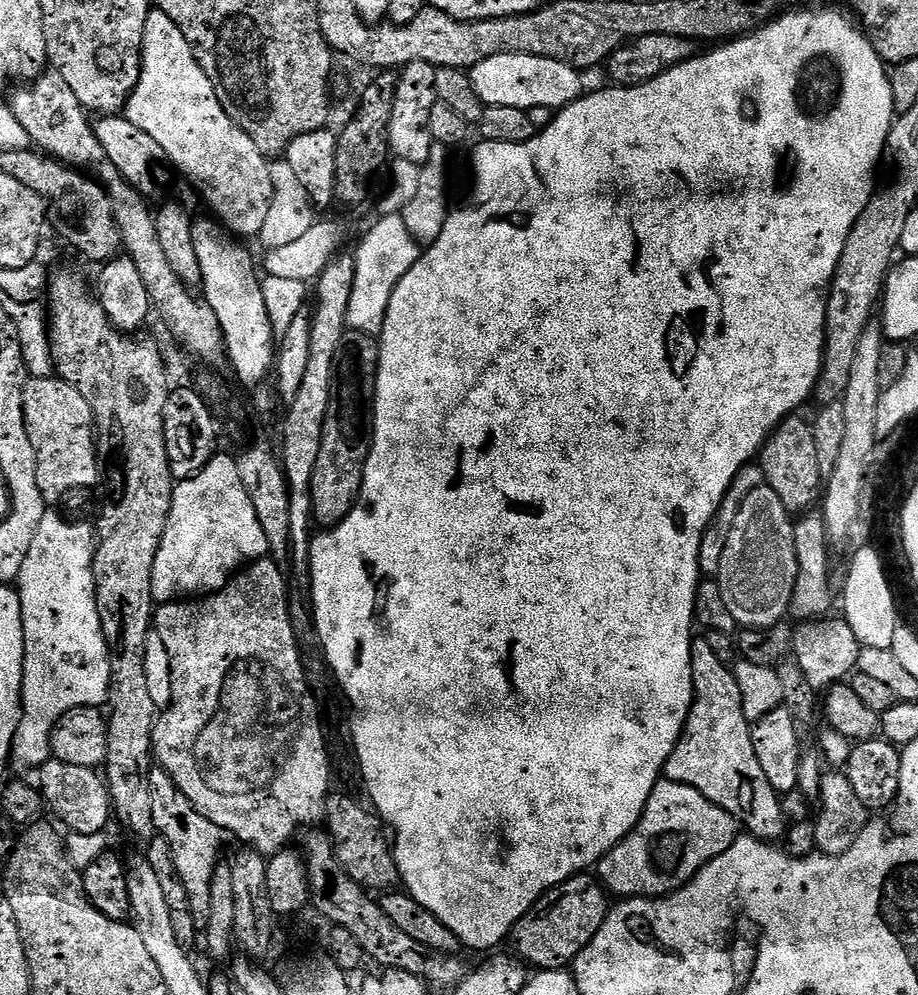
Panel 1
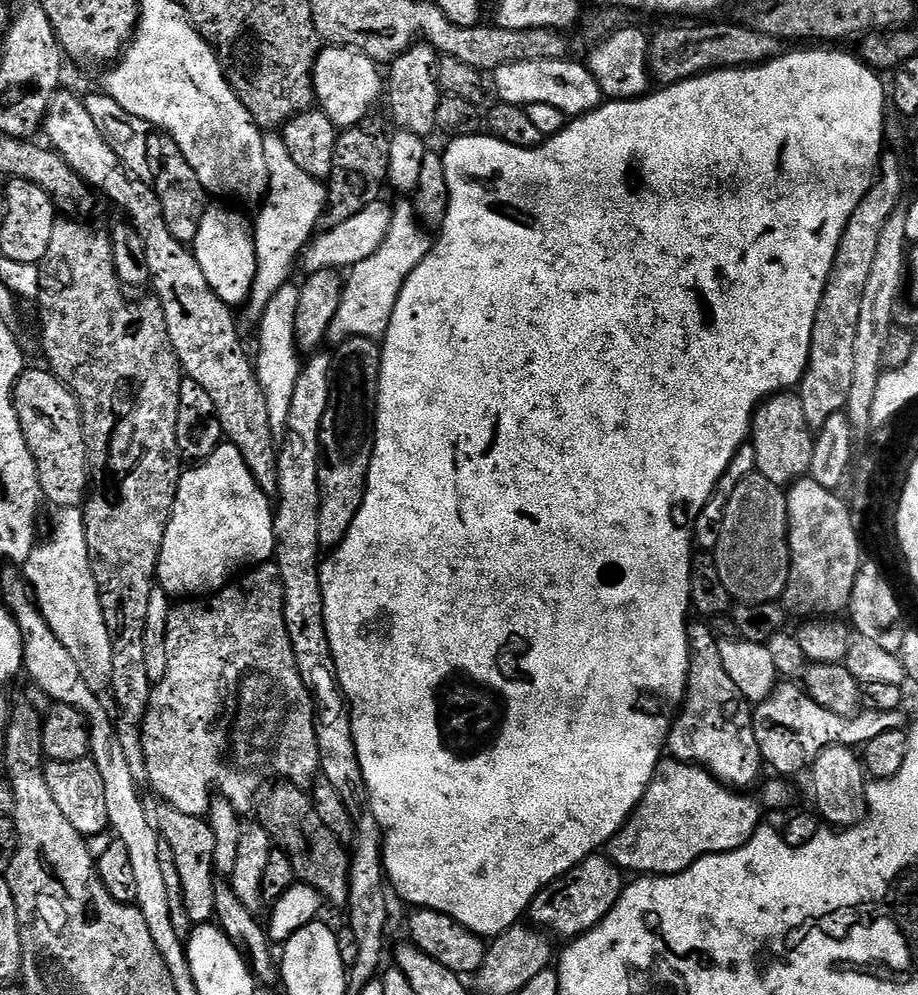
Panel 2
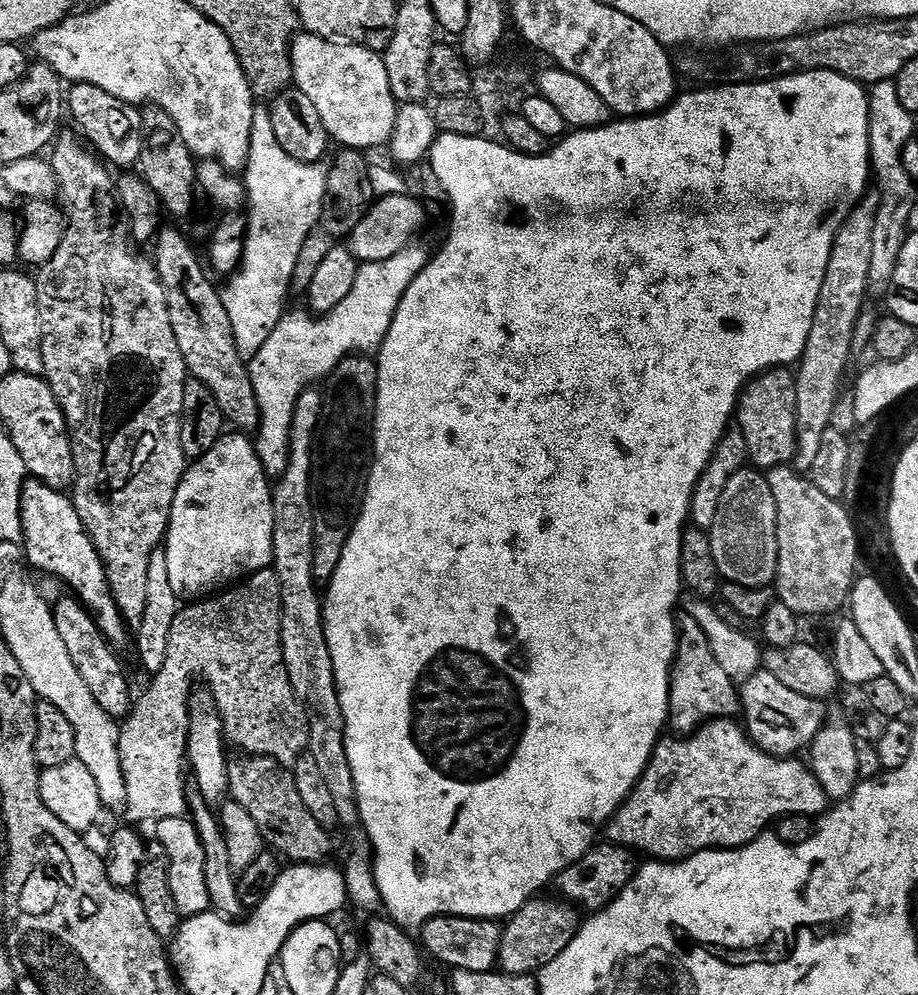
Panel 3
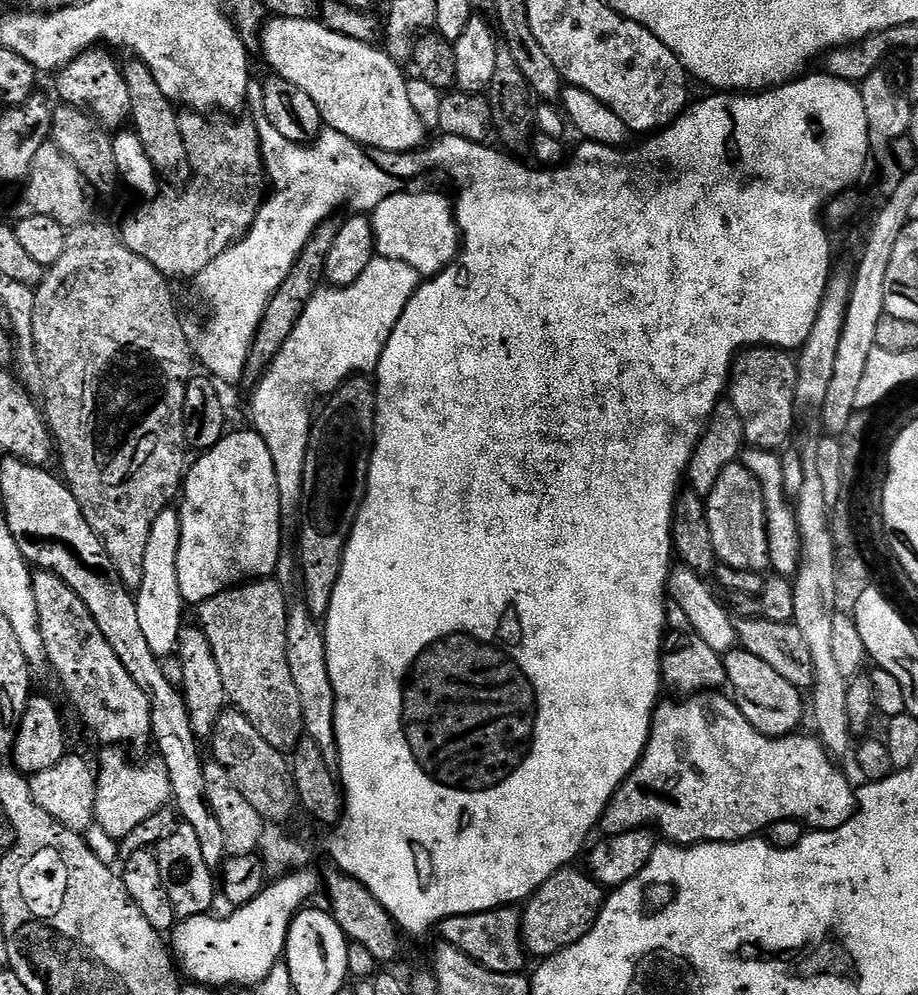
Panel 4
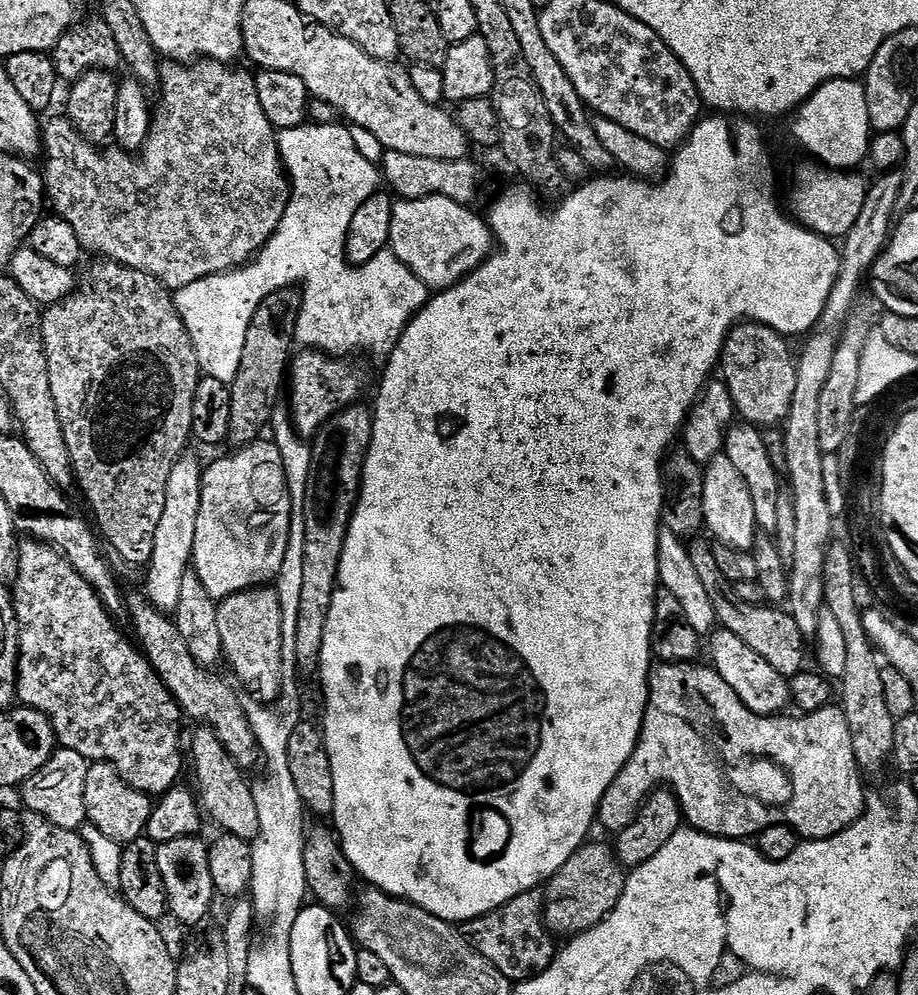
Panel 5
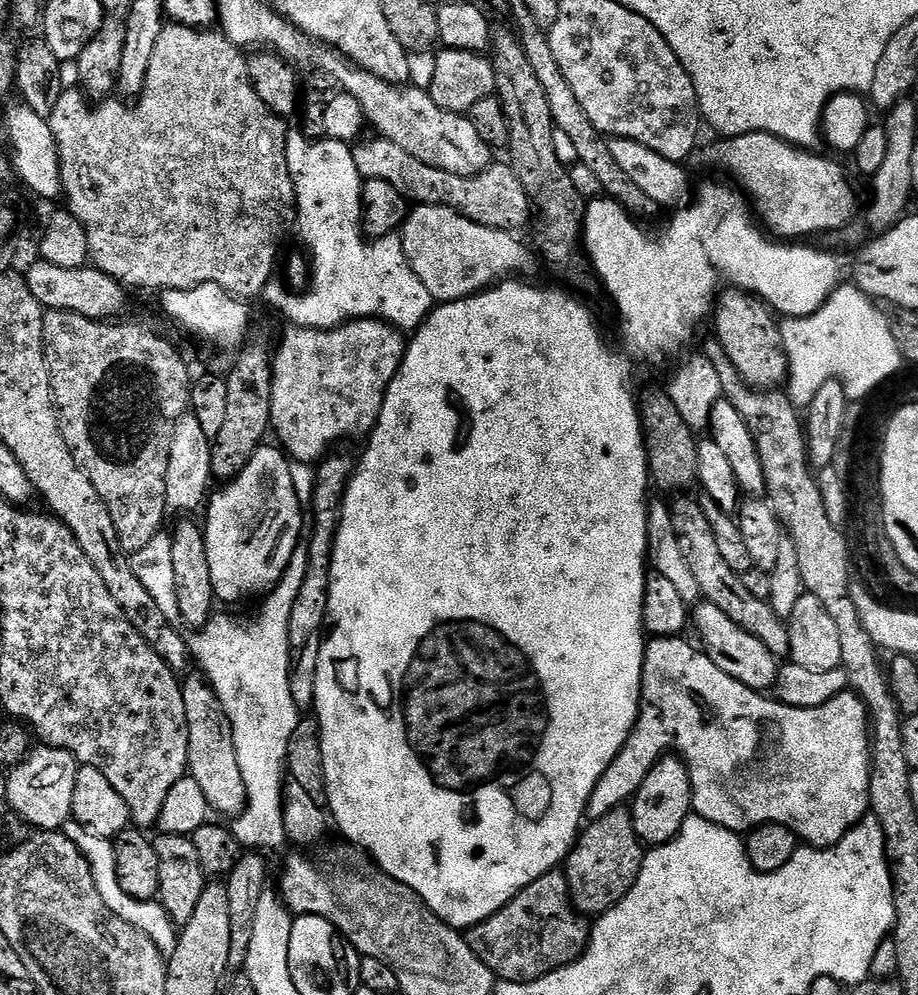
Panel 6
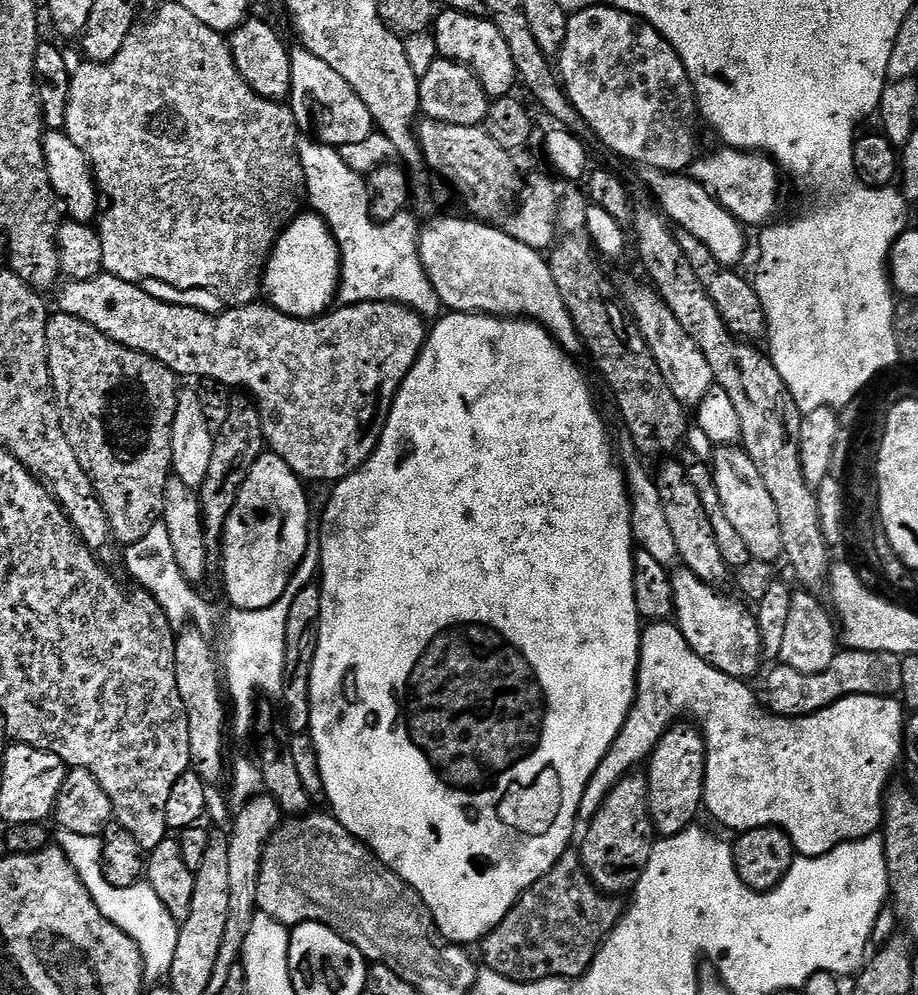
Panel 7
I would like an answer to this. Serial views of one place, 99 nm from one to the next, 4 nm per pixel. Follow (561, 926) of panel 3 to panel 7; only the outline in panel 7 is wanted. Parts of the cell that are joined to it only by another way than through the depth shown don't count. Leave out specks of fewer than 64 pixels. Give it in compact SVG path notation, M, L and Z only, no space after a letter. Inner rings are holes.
M629 774L610 790L606 802L598 810L598 814L592 820L587 821L584 832L584 841L578 845L580 861L584 863L584 869L588 876L602 892L609 894L631 893L636 883L642 878L646 870L646 862L650 862L652 845L654 843L654 829L652 819L648 813L648 777L644 774Z

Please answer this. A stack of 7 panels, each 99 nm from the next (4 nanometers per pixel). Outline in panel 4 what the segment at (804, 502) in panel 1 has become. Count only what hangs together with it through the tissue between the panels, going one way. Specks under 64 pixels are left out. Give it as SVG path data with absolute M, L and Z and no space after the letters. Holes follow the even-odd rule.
M750 348L732 362L730 399L742 417L744 438L748 448L779 453L789 447L788 439L796 428L796 356L783 348Z

